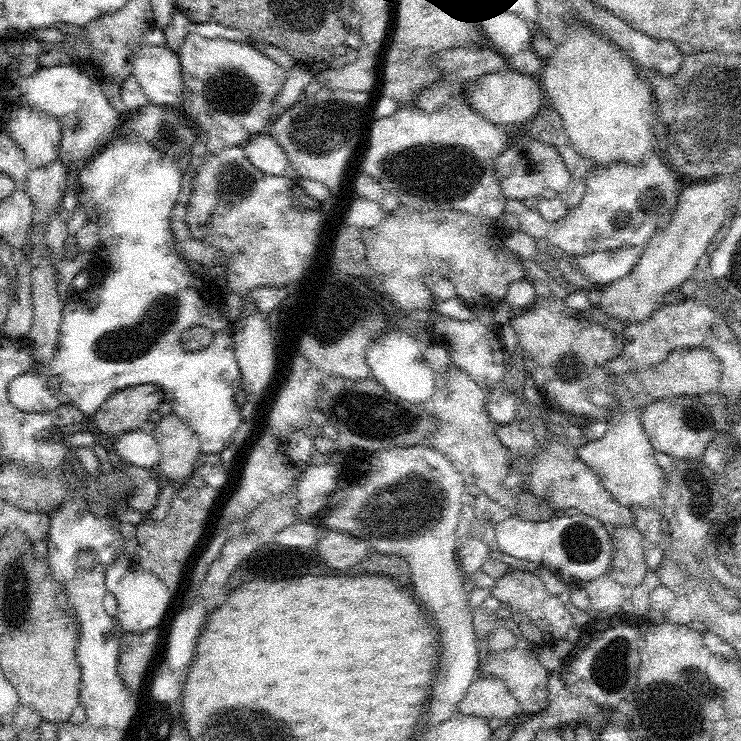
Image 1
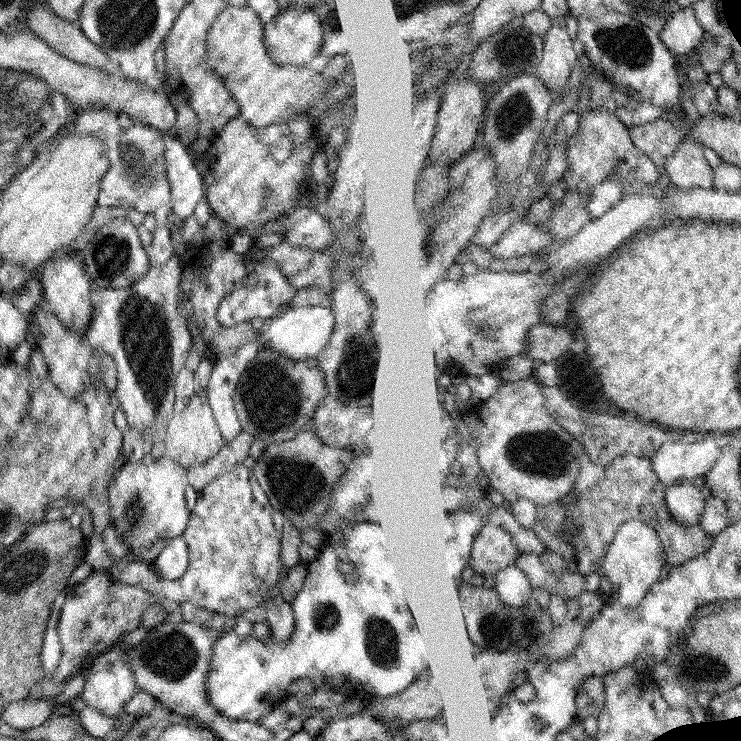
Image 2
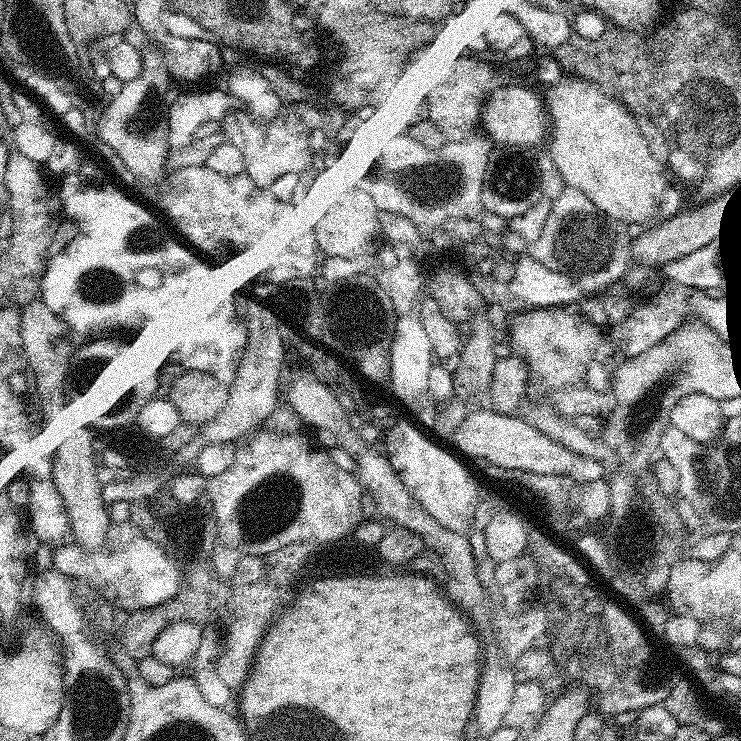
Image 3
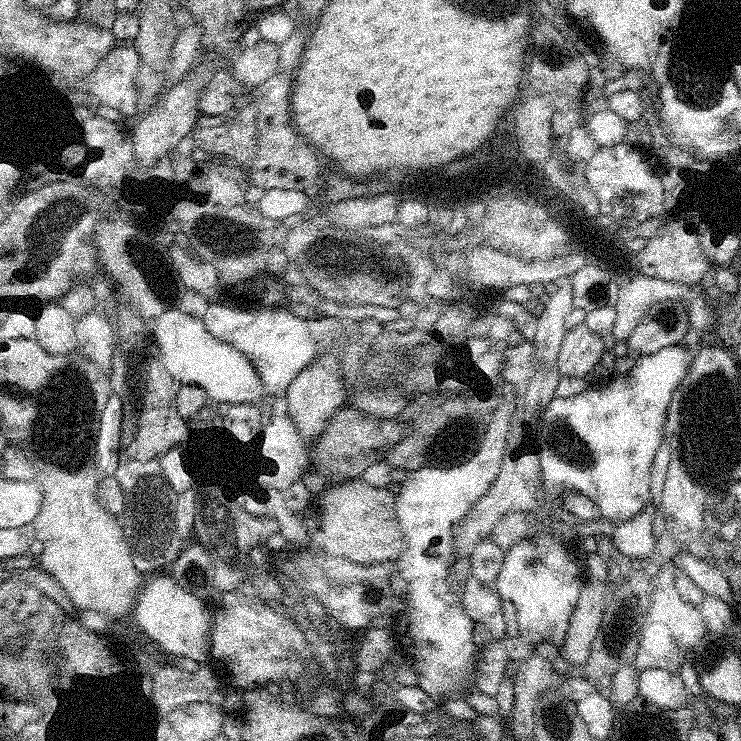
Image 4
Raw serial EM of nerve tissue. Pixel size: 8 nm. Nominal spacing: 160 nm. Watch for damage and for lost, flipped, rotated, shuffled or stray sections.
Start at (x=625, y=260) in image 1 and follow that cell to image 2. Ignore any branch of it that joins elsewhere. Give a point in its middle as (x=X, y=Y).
(x=186, y=188)

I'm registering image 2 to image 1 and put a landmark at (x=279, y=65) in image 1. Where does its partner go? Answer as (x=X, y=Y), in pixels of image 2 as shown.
(x=79, y=574)

